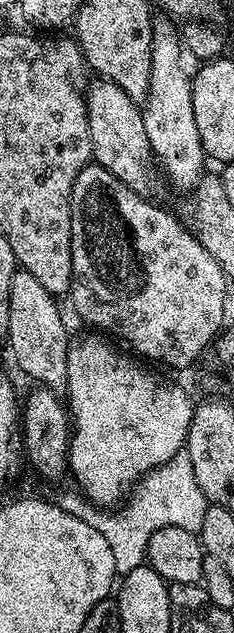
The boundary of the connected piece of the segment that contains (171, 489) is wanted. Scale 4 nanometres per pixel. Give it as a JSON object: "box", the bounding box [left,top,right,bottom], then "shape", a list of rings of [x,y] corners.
{"box":[112,459,208,574],"shape":[[[183,459],[182,464],[178,463],[162,464],[147,472],[138,481],[133,495],[125,501],[121,509],[123,512],[115,518],[114,524],[118,529],[112,532],[112,536],[119,545],[123,544],[123,548],[117,549],[114,558],[115,573],[125,574],[143,567],[148,538],[164,526],[180,526],[189,532],[201,533],[208,501],[200,490],[200,482],[196,482],[196,474],[192,474],[192,462]]]}

